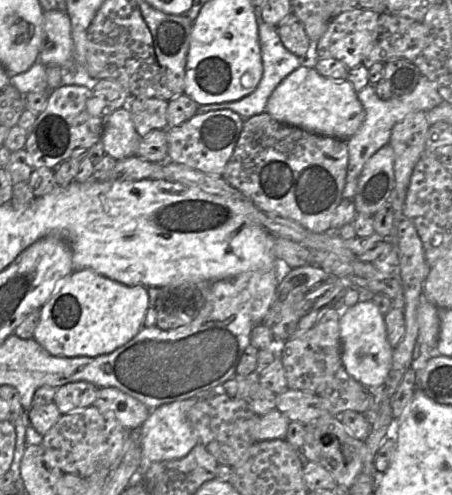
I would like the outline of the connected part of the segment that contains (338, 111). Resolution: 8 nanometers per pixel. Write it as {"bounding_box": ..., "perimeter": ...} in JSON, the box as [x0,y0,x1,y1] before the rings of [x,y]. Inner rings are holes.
{"bounding_box":[266,66,365,141],"perimeter":[[[309,66],[299,67],[277,86],[268,99],[266,112],[280,123],[344,141],[358,131],[365,118],[364,108],[349,81],[332,81]]]}

